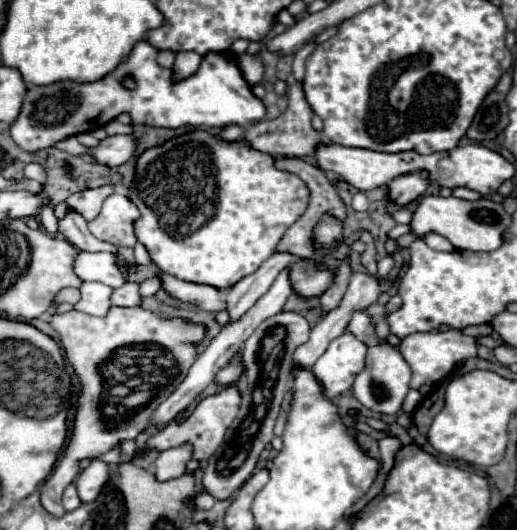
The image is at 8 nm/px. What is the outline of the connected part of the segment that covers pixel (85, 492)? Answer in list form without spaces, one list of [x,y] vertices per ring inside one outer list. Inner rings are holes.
[[[97,458],[91,460],[91,464],[85,470],[81,470],[81,474],[75,480],[79,498],[83,502],[93,502],[95,496],[99,496],[103,484],[107,482],[107,476],[111,476],[111,466]]]

